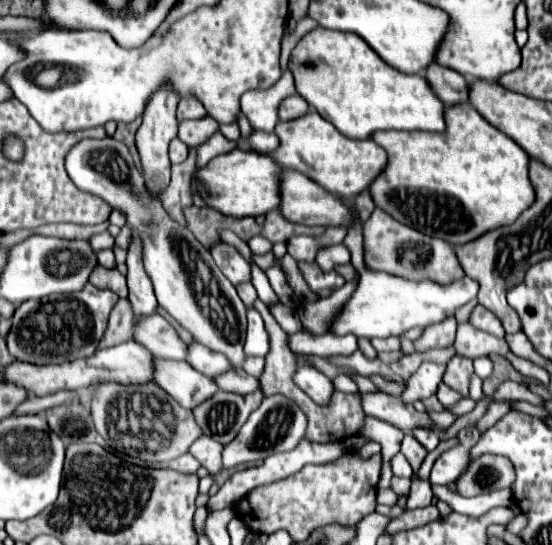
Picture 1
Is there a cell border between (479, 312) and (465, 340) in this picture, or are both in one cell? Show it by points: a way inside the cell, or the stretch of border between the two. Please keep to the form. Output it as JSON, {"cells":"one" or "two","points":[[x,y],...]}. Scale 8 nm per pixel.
{"cells":"two","points":[[468,321],[470,324],[472,324],[473,327],[479,328],[484,332],[489,332],[490,334],[499,337]]}

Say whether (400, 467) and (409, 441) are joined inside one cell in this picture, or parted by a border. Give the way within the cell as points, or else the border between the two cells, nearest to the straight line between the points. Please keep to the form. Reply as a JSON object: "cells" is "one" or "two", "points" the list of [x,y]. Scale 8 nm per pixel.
{"cells":"two","points":[[401,453],[406,457],[406,460],[408,460],[408,462],[410,463],[410,466],[413,470],[413,475]]}

